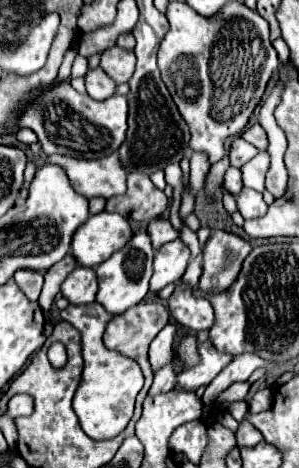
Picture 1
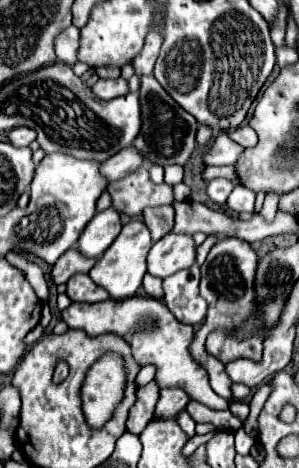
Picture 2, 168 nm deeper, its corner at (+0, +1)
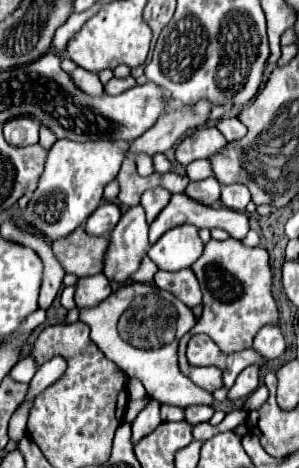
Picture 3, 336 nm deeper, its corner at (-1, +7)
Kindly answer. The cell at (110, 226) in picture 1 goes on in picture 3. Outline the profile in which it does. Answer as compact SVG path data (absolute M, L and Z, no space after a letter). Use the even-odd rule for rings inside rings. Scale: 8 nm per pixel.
M104 201L86 221L86 233L88 235L108 235L116 223L120 221L120 207L116 203L108 203Z

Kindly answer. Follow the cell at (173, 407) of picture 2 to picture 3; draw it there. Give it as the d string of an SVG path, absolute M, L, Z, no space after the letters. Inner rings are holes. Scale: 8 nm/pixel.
M150 401L134 419L132 423L132 445L136 445L142 437L146 437L148 433L152 433L156 429L156 425L160 423L160 403L158 401Z

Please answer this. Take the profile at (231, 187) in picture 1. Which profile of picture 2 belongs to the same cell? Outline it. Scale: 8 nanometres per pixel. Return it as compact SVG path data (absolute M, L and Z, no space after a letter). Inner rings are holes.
M213 179L213 181L209 181L209 185L207 185L207 195L215 201L215 203L225 203L227 201L227 197L229 197L229 193L233 191L233 183L229 181L229 179Z

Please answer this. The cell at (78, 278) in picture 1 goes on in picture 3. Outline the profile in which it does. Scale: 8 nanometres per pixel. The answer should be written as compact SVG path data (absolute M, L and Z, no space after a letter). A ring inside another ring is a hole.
M98 273L98 275L92 275L92 277L82 277L78 279L78 285L76 285L76 305L82 309L82 307L96 307L100 301L104 301L108 295L112 293L112 287L110 287L110 281L106 279L104 273Z

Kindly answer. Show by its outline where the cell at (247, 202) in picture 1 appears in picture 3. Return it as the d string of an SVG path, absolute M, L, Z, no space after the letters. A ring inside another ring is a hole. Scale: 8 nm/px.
M234 183L234 185L226 185L222 187L222 197L220 197L222 205L234 211L244 211L246 205L250 203L250 191L246 189L246 185L242 183Z

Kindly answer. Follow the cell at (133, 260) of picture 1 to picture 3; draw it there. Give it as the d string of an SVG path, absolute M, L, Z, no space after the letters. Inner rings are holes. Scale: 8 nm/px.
M142 205L128 207L112 231L102 273L116 283L128 281L128 277L138 269L148 247L148 223L144 209Z

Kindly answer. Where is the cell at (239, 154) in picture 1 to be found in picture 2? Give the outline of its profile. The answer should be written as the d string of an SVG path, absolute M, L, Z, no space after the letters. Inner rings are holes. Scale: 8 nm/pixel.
M219 133L211 147L205 151L203 159L207 165L235 165L245 149L239 143L233 143L227 133Z

